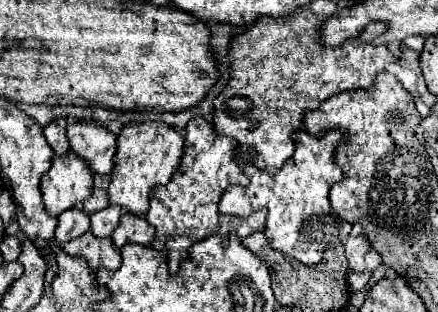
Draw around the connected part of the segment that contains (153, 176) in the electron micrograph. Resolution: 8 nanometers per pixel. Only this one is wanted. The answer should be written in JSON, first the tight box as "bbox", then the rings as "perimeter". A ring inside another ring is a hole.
{"bbox":[108,122,184,214],"perimeter":[[[132,122],[126,124],[118,134],[118,152],[112,170],[112,182],[108,186],[110,204],[122,206],[132,214],[146,214],[150,202],[150,190],[166,184],[172,174],[180,168],[184,152],[184,138],[172,126],[164,122]]]}

